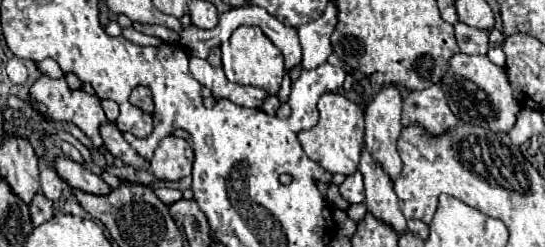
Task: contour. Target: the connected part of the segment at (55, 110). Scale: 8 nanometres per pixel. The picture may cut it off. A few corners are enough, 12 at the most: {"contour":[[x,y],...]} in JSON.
{"contour":[[41,73],[29,101],[45,119],[75,125],[103,145],[101,99]]}

